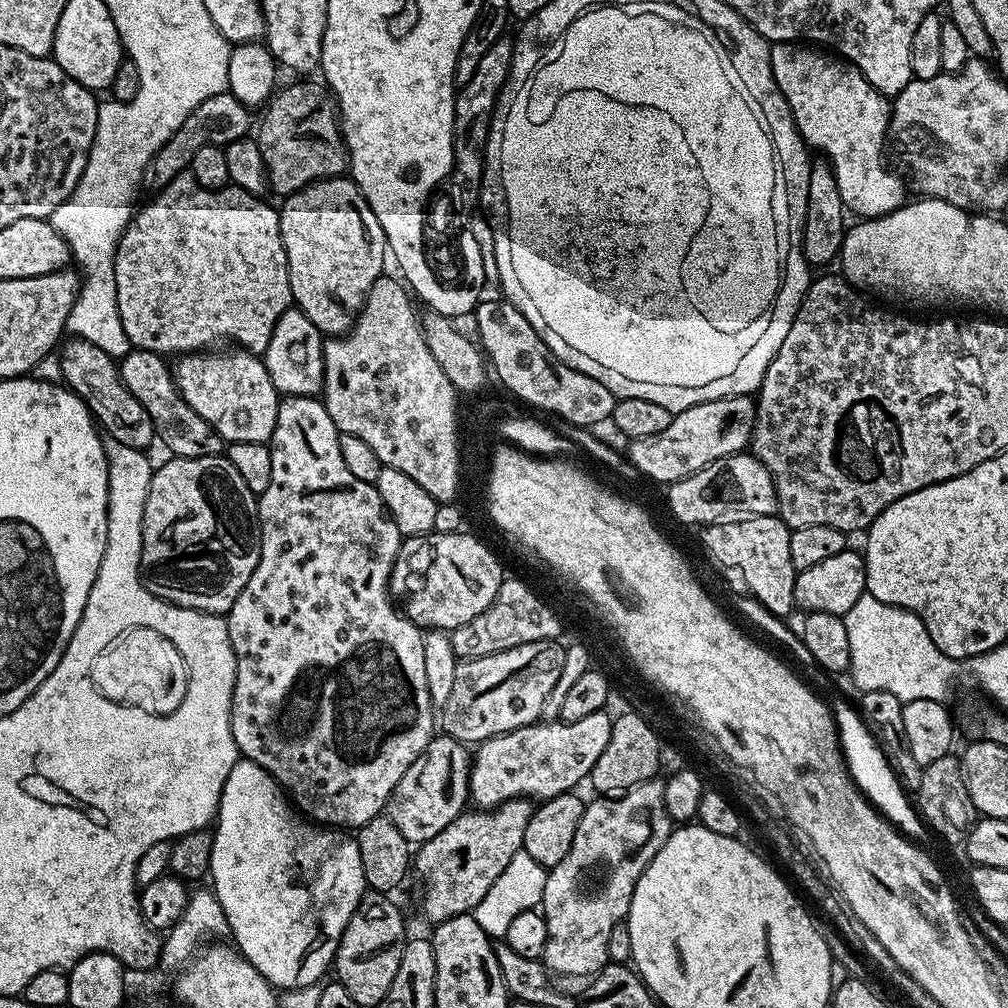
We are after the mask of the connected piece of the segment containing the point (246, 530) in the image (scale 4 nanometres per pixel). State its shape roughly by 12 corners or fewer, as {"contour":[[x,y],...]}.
{"contour":[[227,455],[172,456],[142,514],[146,590],[227,614],[260,561]]}

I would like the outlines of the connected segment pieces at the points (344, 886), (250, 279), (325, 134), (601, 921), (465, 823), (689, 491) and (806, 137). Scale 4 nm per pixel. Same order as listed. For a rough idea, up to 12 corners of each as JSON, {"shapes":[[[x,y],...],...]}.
{"shapes":[[[253,760],[214,821],[211,891],[276,990],[329,975],[366,891],[347,831]],[[179,172],[116,247],[161,356],[263,354],[293,307],[280,213]],[[281,87],[259,117],[280,198],[348,168],[336,98]],[[664,780],[585,807],[546,878],[542,960],[610,963],[610,930],[668,841]],[[531,799],[465,810],[414,852],[435,926],[524,847]],[[748,450],[667,485],[680,524],[774,516],[770,470]],[[771,45],[774,82],[856,218],[906,202],[889,97],[853,64]]]}

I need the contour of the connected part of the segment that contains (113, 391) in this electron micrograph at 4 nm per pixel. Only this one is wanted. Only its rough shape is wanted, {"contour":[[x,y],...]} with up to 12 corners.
{"contour":[[65,339],[63,383],[106,435],[151,449],[156,431],[119,363]]}

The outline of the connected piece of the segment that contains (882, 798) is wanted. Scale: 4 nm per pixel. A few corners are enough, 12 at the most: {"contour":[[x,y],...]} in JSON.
{"contour":[[831,701],[840,748],[857,788],[907,839],[927,825],[907,800],[861,715]]}

